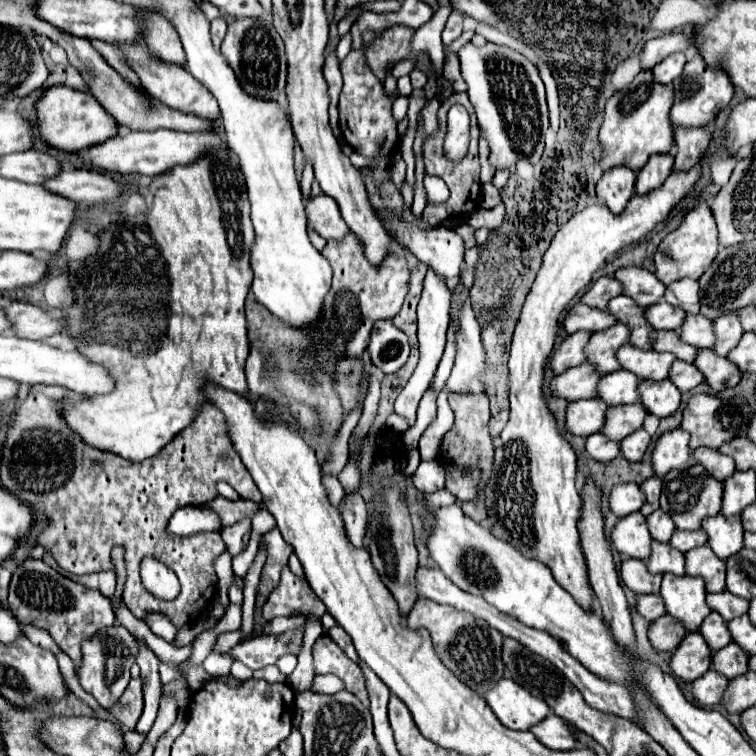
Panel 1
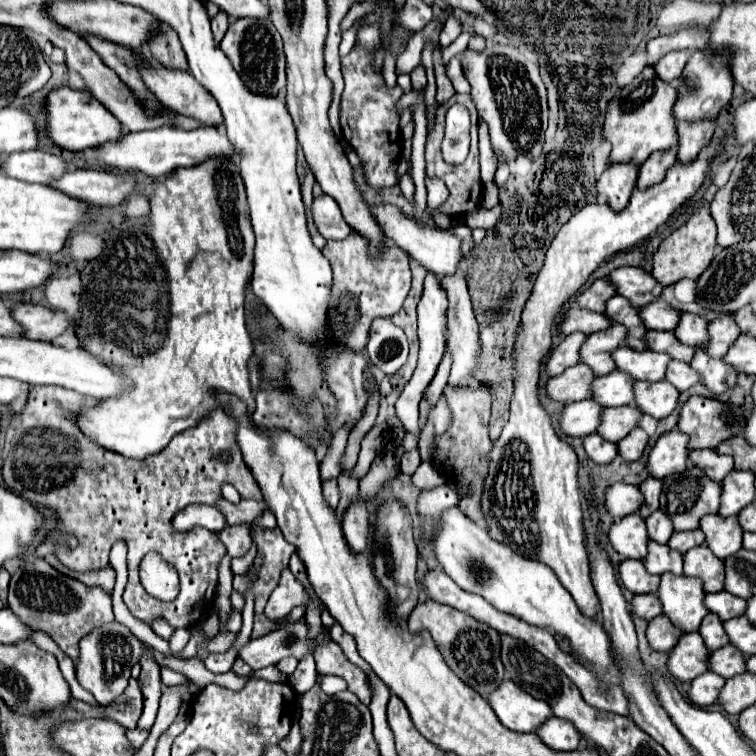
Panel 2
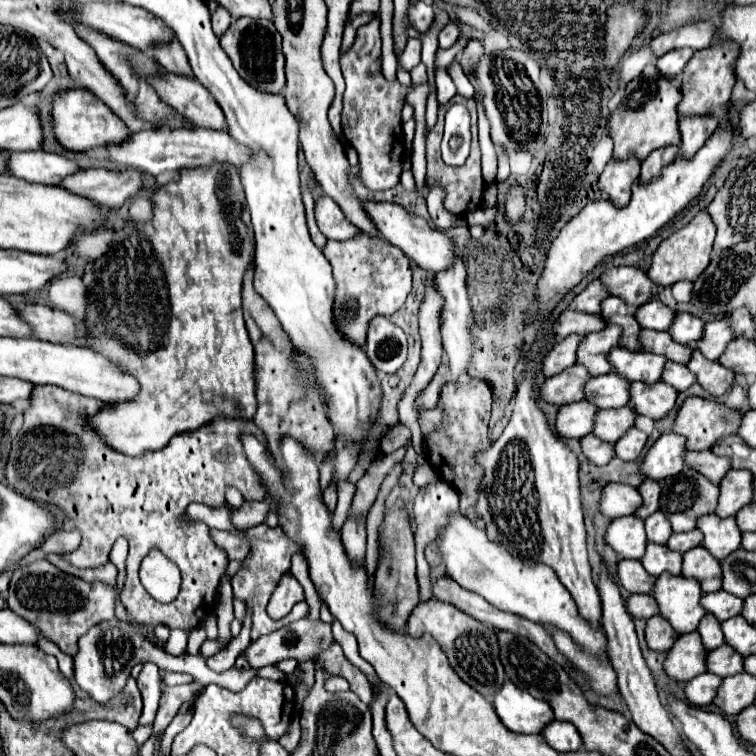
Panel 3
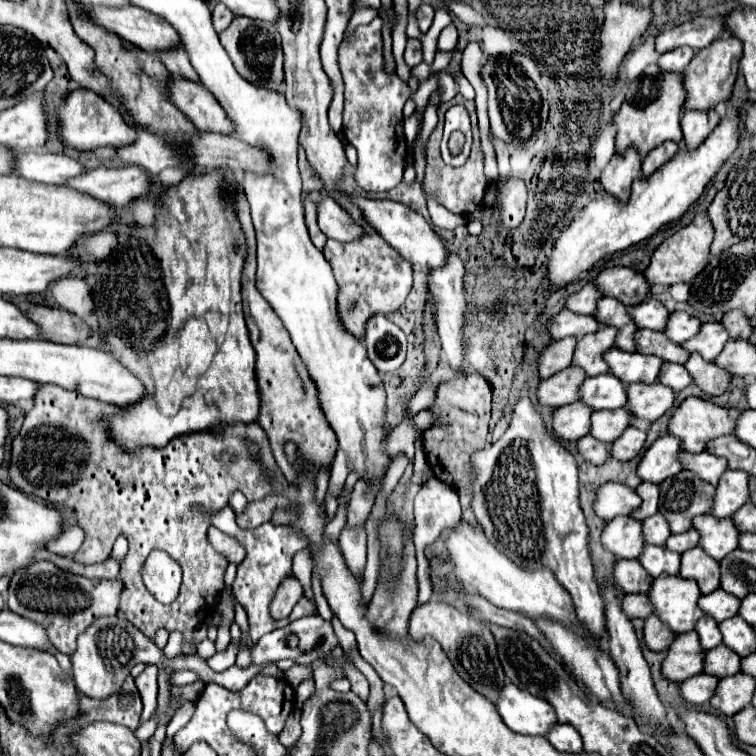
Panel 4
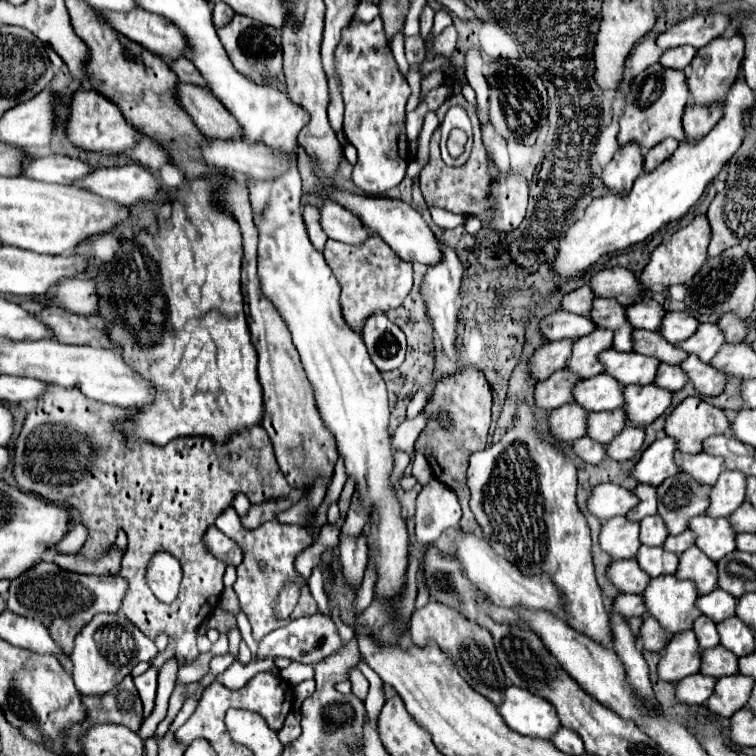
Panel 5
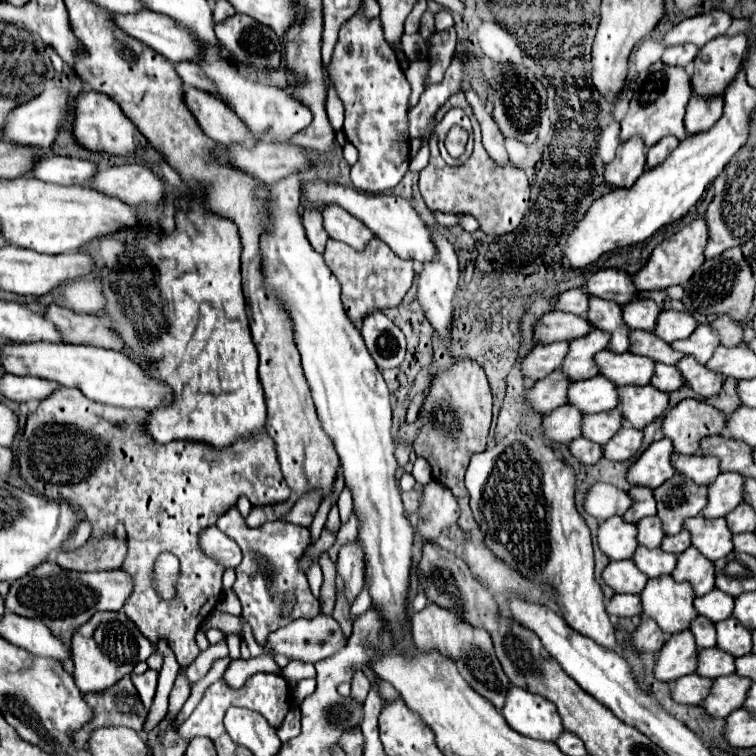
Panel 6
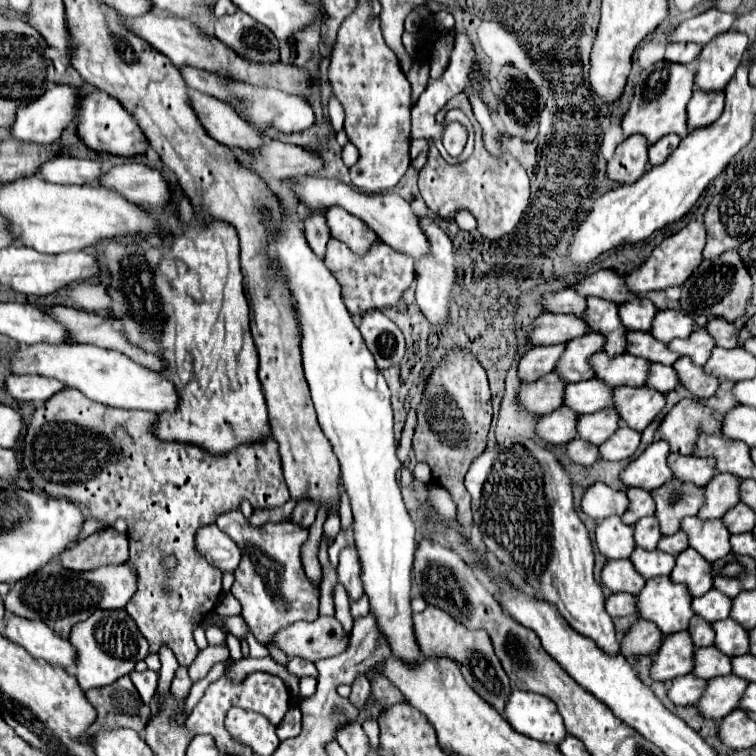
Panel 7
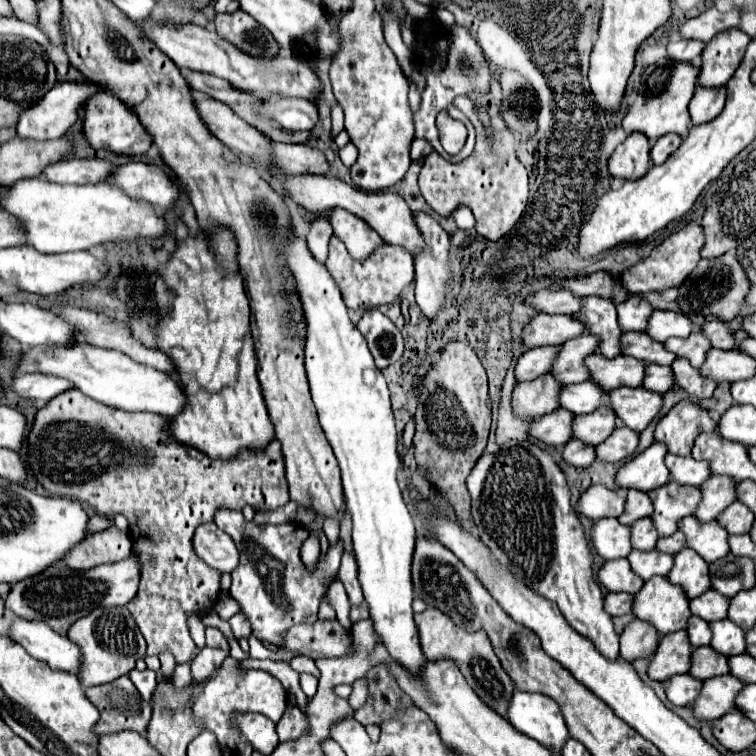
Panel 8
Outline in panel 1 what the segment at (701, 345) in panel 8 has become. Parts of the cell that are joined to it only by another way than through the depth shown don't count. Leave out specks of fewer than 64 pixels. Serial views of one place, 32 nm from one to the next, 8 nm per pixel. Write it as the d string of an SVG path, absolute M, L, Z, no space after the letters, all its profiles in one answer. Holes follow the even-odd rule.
M734 312L722 314L720 318L716 318L714 332L716 332L716 348L712 348L712 352L716 352L718 356L726 356L744 334L744 330L738 322L738 316Z

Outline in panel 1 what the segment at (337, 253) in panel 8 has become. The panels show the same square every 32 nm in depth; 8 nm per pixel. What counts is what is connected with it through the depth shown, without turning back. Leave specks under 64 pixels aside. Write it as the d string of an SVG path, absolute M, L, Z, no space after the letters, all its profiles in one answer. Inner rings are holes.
M350 232L342 240L328 240L324 246L322 254L330 260L334 278L332 278L332 288L326 296L324 302L324 314L318 326L310 332L300 332L294 328L288 328L282 324L278 318L274 318L262 304L258 304L252 296L246 300L246 318L248 318L248 336L250 336L250 356L246 360L246 376L248 376L248 386L252 396L270 396L278 400L280 404L286 404L292 414L302 422L304 438L308 444L316 450L326 450L328 442L336 436L340 424L342 424L342 406L340 398L336 396L332 388L332 370L334 364L340 356L360 356L370 340L370 332L376 320L390 320L394 318L404 302L404 296L408 292L408 282L410 282L410 270L408 262L404 256L404 250L394 242L386 260L380 262L380 266L374 266L368 262L364 256L364 248L360 240Z

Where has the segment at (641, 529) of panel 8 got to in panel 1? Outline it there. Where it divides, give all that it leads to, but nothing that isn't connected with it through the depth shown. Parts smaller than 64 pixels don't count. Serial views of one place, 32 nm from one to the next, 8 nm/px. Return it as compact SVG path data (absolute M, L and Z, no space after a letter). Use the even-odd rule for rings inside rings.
M656 510L656 512L652 512L646 520L648 520L650 536L654 536L654 540L658 540L658 542L668 542L668 540L670 540L670 536L674 534L672 518L668 518L668 514L666 514L666 512Z

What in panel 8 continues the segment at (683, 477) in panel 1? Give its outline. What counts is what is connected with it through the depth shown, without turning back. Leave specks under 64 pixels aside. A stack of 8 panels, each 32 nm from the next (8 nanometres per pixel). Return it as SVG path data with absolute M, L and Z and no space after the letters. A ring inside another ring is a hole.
M672 482L648 492L648 496L654 504L650 518L658 536L674 534L678 530L678 520L690 516L700 502L700 490L696 486L680 486Z

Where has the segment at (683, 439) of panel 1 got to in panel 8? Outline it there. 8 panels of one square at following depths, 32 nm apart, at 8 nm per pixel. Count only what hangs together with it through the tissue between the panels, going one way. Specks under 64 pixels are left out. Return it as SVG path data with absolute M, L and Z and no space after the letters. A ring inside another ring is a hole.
M654 442L650 448L646 448L642 454L628 460L620 470L616 472L616 486L618 488L634 488L642 492L650 492L654 488L660 488L668 482L668 468L664 464L666 446L660 442Z

